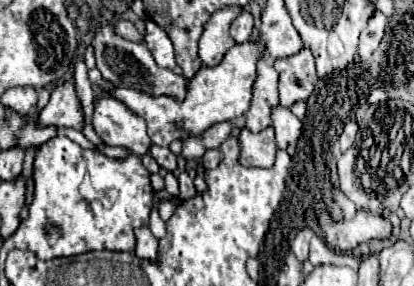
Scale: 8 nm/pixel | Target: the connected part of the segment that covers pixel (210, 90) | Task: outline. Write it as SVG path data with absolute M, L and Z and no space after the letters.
M260 42L254 44L236 44L224 56L218 66L202 66L194 78L188 80L186 98L178 100L176 96L152 96L136 88L124 88L116 84L110 96L120 100L136 116L144 118L148 124L148 136L158 146L170 146L172 140L186 140L188 136L198 136L212 124L234 120L250 108L252 84L256 76L256 62L262 56L264 48Z

